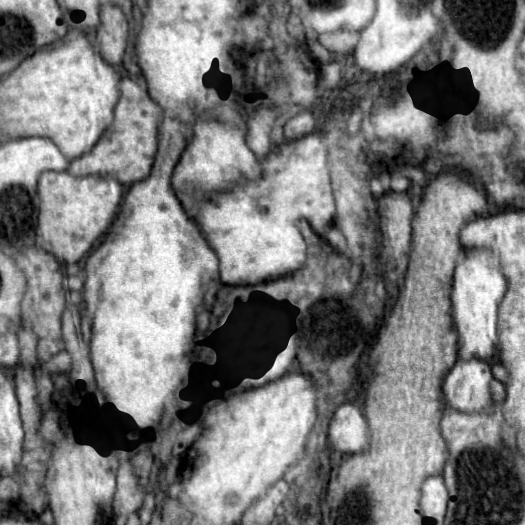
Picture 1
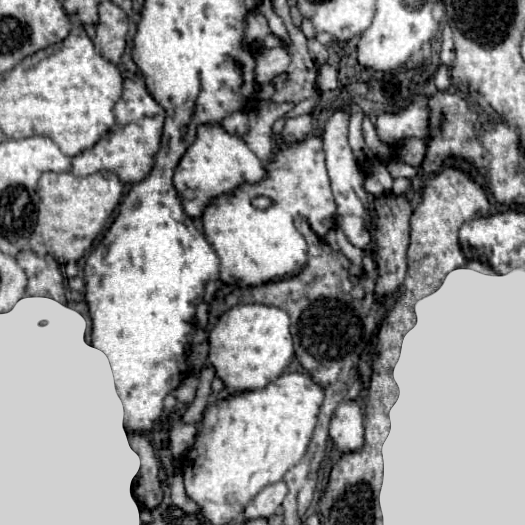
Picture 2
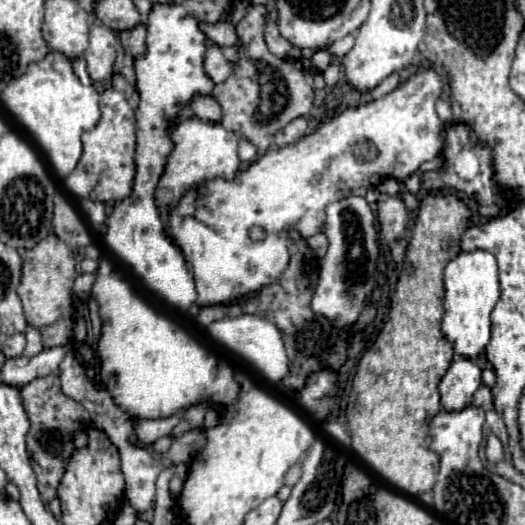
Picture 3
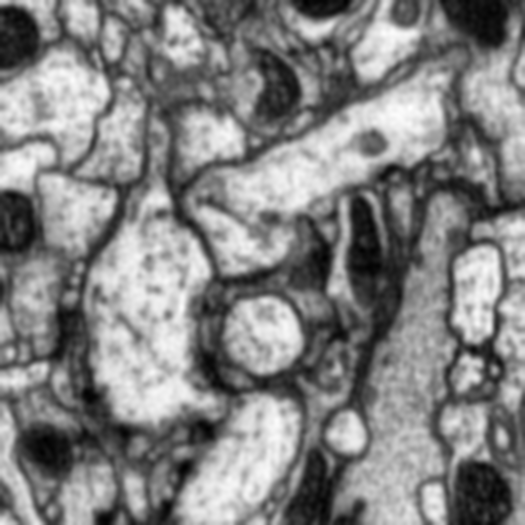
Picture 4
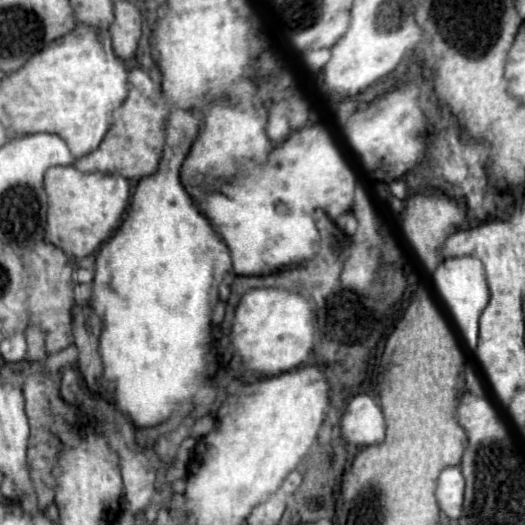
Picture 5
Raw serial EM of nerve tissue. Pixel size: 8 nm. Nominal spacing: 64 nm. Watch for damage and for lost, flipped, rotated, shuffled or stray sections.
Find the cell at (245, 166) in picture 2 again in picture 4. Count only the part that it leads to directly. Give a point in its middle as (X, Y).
(204, 132)

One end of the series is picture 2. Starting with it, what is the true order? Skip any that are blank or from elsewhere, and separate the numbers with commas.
2, 1, 5, 3, 4

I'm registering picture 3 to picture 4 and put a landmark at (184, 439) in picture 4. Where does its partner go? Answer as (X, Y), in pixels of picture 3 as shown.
(195, 427)

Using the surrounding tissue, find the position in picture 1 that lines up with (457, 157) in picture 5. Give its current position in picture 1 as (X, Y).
(475, 146)

